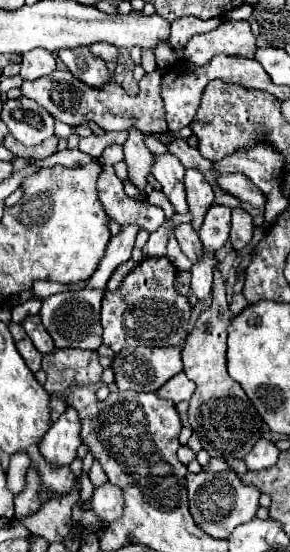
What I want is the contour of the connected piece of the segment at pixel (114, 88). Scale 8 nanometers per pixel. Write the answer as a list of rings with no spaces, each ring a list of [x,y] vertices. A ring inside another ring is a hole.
[[[54,70],[52,74],[38,78],[34,82],[22,84],[22,94],[26,98],[36,100],[46,112],[50,112],[56,120],[66,122],[70,126],[78,126],[84,122],[96,122],[106,130],[130,130],[138,128],[144,134],[156,134],[166,132],[166,120],[164,120],[164,104],[160,98],[160,72],[154,70],[146,74],[146,78],[140,80],[140,94],[128,96],[122,86],[116,82],[108,84],[106,88],[90,88],[76,80],[68,70]]]

